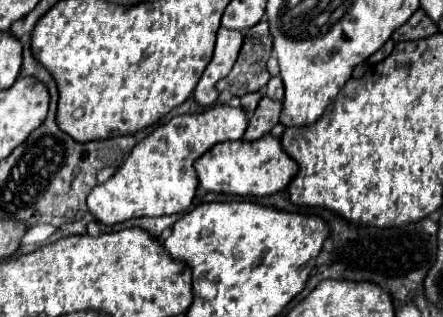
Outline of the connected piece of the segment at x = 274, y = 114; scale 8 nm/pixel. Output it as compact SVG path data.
M262 97L260 105L256 107L250 125L244 133L246 141L256 141L262 135L270 133L272 127L280 121L280 113L282 113L282 101L272 101L270 97Z

